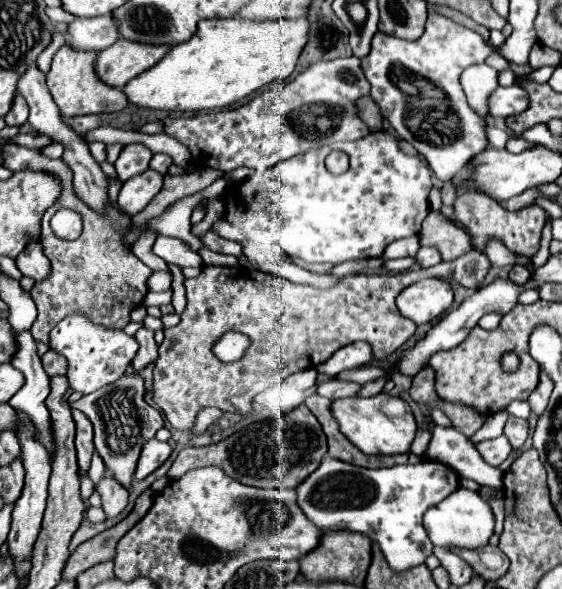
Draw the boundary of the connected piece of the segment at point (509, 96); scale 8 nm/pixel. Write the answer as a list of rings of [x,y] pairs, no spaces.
[[[519,85],[511,87],[499,87],[491,99],[489,99],[489,111],[493,117],[509,117],[509,115],[519,115],[527,109],[527,91]]]

